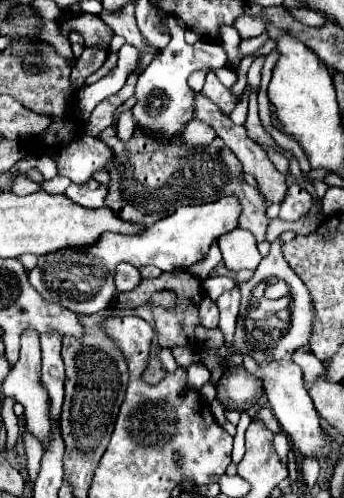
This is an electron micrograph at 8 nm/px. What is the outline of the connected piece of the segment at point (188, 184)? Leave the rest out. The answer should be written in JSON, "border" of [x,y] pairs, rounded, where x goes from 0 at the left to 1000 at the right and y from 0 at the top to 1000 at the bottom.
{"border":[[[311,257],[288,269],[299,285],[317,285],[340,309],[352,309],[352,325],[328,333],[328,341],[311,341],[323,353],[317,390],[311,390],[311,414],[363,446],[387,446],[404,454],[439,454],[445,446],[503,430],[520,414],[549,410],[608,410],[631,406],[648,394],[683,394],[701,406],[701,434],[695,434],[695,458],[724,462],[747,486],[765,486],[776,474],[782,434],[770,398],[753,382],[730,378],[706,357],[706,333],[683,317],[683,309],[654,293],[642,277],[625,277],[613,293],[573,297],[573,301],[532,301],[520,297],[515,281],[485,293],[480,301],[445,301],[433,293],[433,277],[422,277],[410,265],[392,265],[387,281],[369,289],[346,289],[346,277],[334,273],[328,257]]]}

